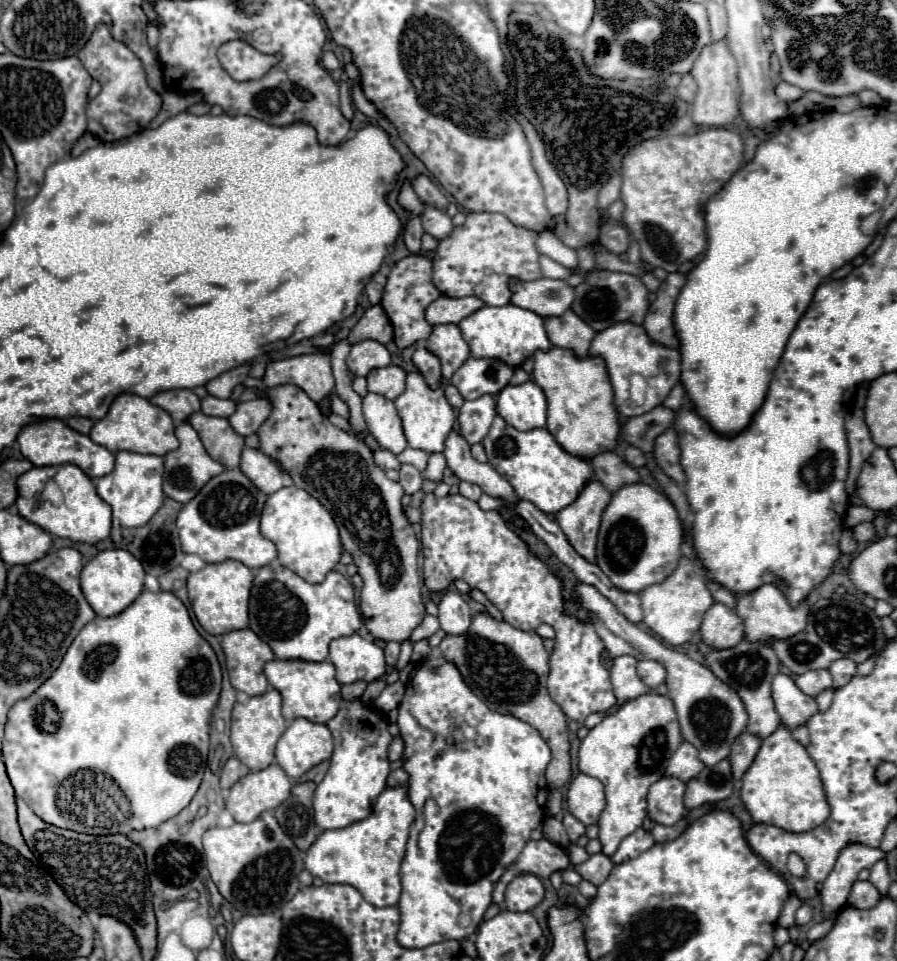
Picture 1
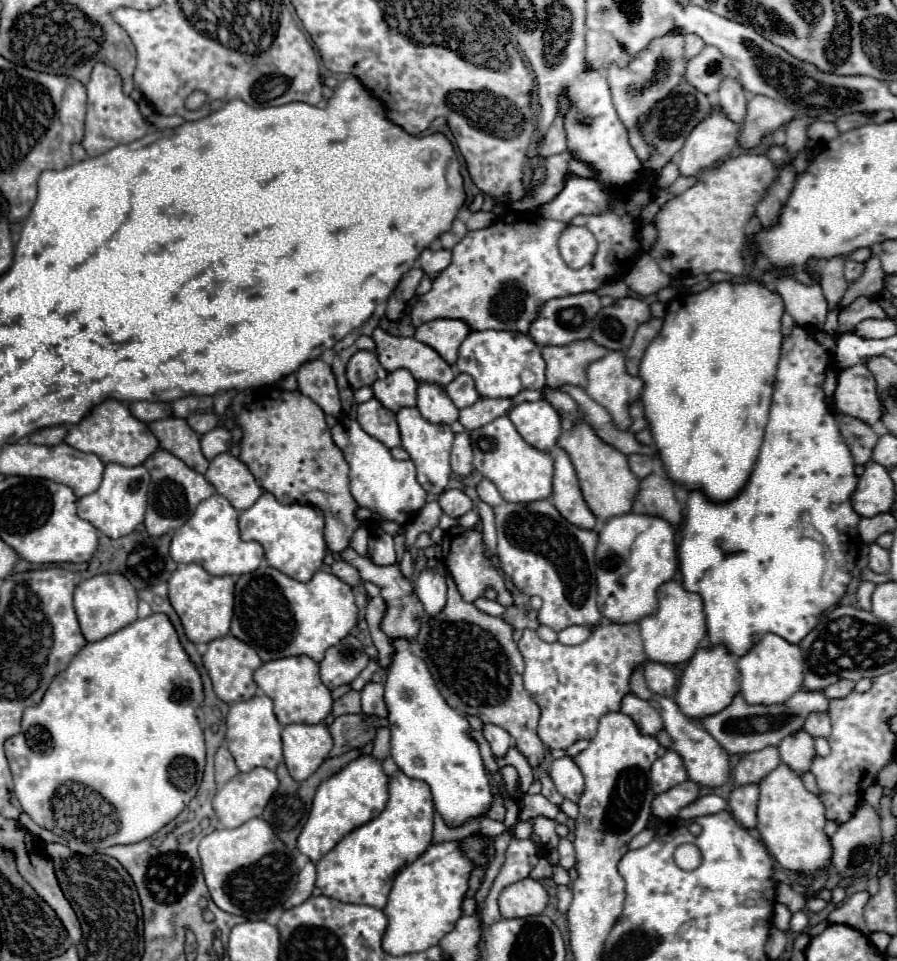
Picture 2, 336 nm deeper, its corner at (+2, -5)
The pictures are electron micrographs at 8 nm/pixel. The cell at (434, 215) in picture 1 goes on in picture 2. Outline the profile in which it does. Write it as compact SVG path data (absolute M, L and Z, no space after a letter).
M424 249L424 253L418 257L418 263L420 263L420 269L430 277L430 279L436 279L448 265L450 265L450 251L430 251L430 249Z

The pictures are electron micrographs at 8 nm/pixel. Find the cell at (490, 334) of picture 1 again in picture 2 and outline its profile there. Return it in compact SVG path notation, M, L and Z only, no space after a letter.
M470 331L458 351L456 369L472 375L480 397L488 399L512 399L522 389L544 389L544 359L540 347L528 335L508 331Z

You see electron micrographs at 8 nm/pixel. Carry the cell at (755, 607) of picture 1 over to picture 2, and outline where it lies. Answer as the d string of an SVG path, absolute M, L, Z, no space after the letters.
M772 633L764 635L758 645L750 649L748 655L738 659L738 669L742 675L742 697L750 705L776 705L786 703L794 693L802 689L804 679L804 657L798 645L784 641Z

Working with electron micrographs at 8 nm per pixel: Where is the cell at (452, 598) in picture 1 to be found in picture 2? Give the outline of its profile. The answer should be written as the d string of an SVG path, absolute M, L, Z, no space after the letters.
M422 569L416 579L416 595L422 601L424 609L432 613L440 613L446 601L446 581L436 569Z

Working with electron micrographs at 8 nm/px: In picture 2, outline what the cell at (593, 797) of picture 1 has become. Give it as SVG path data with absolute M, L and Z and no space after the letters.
M570 755L556 759L552 763L550 777L552 777L556 789L566 799L570 799L574 803L580 799L580 793L584 791L584 777L582 777L582 771L578 769L578 765L574 763L574 759Z

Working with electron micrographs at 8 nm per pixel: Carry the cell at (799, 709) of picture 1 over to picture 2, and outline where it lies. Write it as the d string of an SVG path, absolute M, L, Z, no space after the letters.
M804 731L794 733L792 737L786 737L778 745L778 751L780 751L780 761L784 765L788 765L796 775L810 771L812 759L816 757L814 739L808 737L808 733L804 733Z

